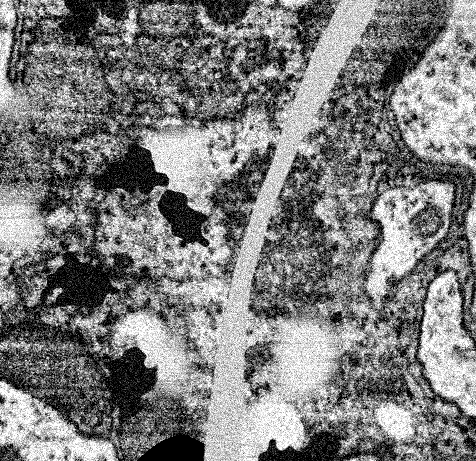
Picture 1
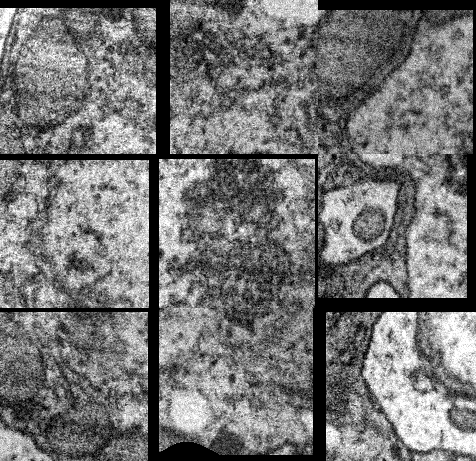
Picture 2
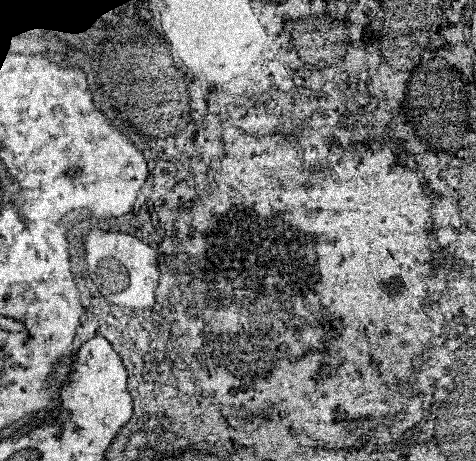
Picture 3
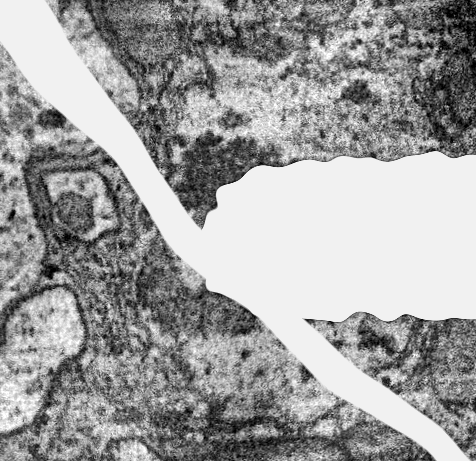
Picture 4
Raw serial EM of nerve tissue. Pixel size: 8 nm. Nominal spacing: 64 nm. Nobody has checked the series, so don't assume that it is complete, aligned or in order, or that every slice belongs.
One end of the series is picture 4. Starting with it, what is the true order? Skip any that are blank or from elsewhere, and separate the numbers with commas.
4, 3, 2, 1

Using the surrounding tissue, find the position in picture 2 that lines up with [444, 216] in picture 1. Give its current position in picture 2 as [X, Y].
[382, 225]

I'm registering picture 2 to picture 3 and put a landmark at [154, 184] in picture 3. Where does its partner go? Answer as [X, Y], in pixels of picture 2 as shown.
[342, 147]

